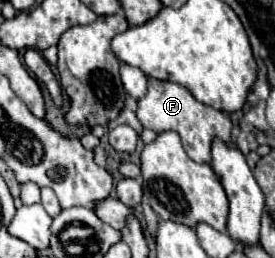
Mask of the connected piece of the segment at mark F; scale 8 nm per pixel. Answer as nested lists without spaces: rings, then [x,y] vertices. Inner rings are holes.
[[[149,79],[149,89],[147,89],[147,95],[139,101],[137,117],[143,123],[143,127],[153,129],[155,133],[165,133],[165,131],[179,133],[187,155],[197,163],[209,163],[211,161],[213,139],[221,139],[227,145],[233,143],[233,139],[231,139],[233,123],[231,123],[229,115],[199,103],[183,85],[173,83],[173,81]]]

